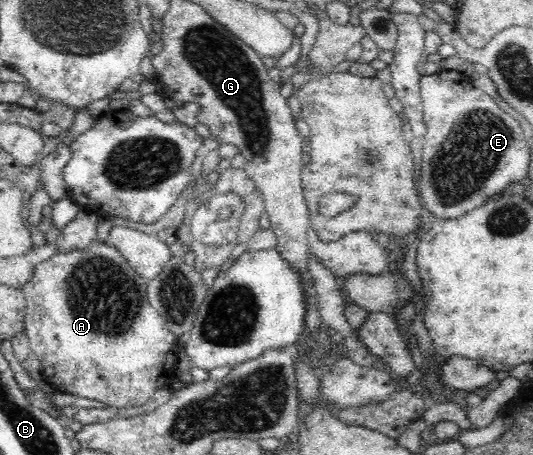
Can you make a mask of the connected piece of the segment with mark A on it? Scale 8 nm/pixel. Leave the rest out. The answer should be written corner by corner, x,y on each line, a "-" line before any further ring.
95,240
84,250
70,251
70,253
60,253
51,259
38,263
32,277
23,287
26,300
25,310
25,332
28,336
30,347
40,360
41,377
57,392
71,393
86,399
96,399
108,406
117,408
136,407
144,405
159,388
169,386
171,367
174,359
171,356
172,347
177,343
177,337
164,326
164,320
153,309
147,294
148,280
144,279
136,270
128,265
124,257
113,246
108,246
104,242

